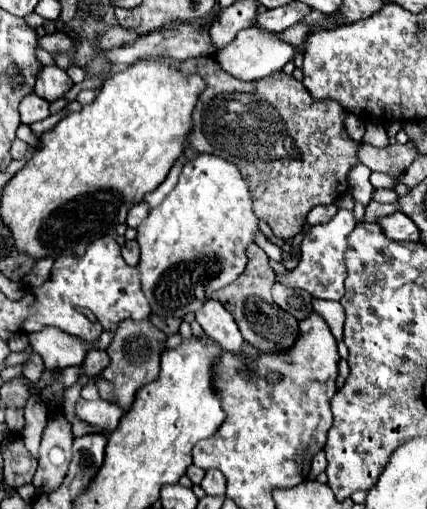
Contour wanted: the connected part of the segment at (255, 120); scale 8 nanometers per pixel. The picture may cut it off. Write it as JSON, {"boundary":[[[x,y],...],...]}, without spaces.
{"boundary":[[[210,56],[188,58],[178,64],[184,74],[200,74],[206,82],[204,92],[198,96],[198,104],[192,112],[190,144],[200,154],[220,156],[240,168],[242,178],[248,182],[252,192],[252,210],[258,218],[266,220],[274,234],[282,240],[290,240],[300,234],[306,214],[320,204],[332,204],[348,192],[346,176],[360,162],[358,142],[354,142],[346,128],[346,110],[340,104],[312,102],[312,96],[304,90],[302,82],[294,76],[286,76],[282,70],[262,80],[244,82],[224,74]]]}

